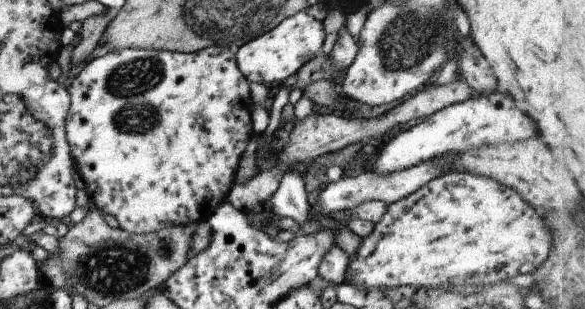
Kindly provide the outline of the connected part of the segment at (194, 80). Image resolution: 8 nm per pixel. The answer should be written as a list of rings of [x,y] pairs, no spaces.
[[[207,46],[188,54],[169,50],[136,50],[133,48],[118,52],[95,53],[65,87],[70,97],[70,104],[65,116],[64,132],[74,163],[73,169],[84,185],[83,190],[88,201],[92,202],[99,211],[113,215],[119,228],[128,234],[148,234],[169,226],[196,225],[205,221],[217,206],[226,201],[227,193],[234,184],[241,153],[254,134],[251,129],[253,104],[248,81],[237,69],[234,54],[231,51],[217,46]]]

